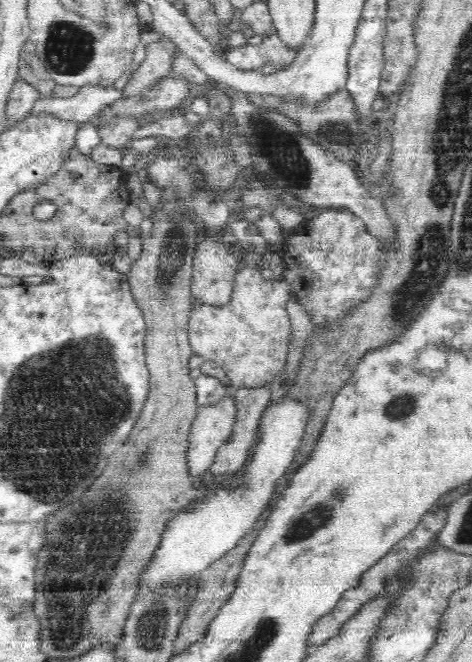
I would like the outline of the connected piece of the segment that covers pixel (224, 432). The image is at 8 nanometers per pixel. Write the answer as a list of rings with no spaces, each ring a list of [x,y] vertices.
[[[231,397],[218,406],[199,406],[186,449],[186,464],[192,480],[200,480],[208,472],[219,449],[232,436],[234,423]]]

